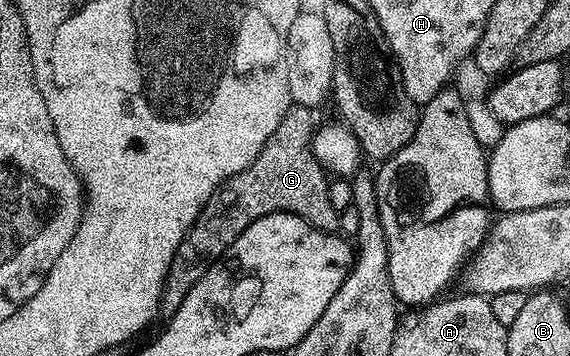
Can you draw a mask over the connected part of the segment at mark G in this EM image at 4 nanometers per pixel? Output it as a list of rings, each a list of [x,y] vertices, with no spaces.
[[[292,104],[281,124],[277,124],[277,132],[269,136],[253,164],[223,183],[207,201],[189,228],[185,240],[181,240],[177,252],[173,254],[173,264],[169,264],[167,279],[159,297],[159,314],[164,319],[175,315],[189,288],[193,288],[193,284],[197,284],[197,280],[209,272],[211,265],[230,248],[237,236],[241,236],[241,232],[245,232],[245,228],[249,228],[249,224],[253,224],[253,220],[261,220],[261,216],[283,210],[287,214],[301,216],[301,220],[318,230],[339,230],[340,211],[329,204],[329,175],[311,151],[311,141],[317,129],[315,114],[314,109]]]

